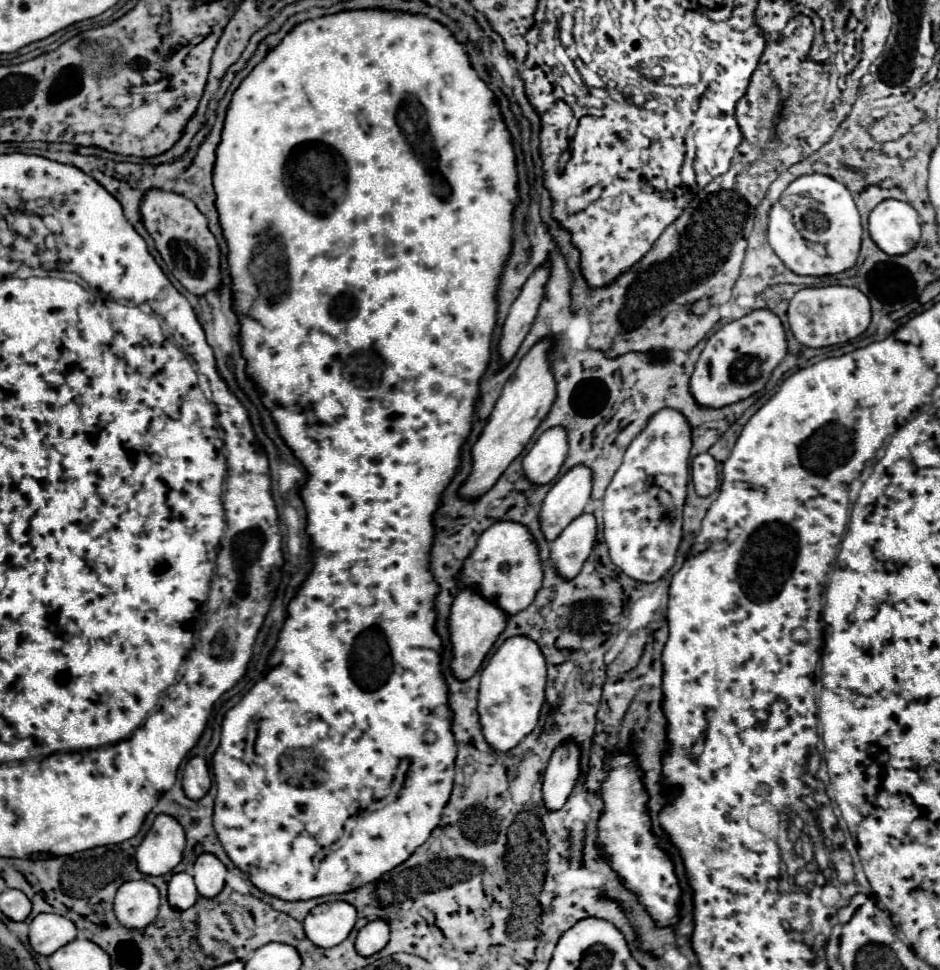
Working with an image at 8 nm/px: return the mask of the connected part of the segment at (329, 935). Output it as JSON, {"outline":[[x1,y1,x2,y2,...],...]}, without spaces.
{"outline":[[347,901,321,903,303,921,307,937,317,947,335,947,347,939,357,921,357,909]]}

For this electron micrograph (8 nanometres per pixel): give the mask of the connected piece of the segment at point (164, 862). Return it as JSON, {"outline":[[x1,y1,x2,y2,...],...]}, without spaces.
{"outline":[[157,815,153,827,137,847,137,867,145,875,169,873,183,855,185,829,171,815]]}

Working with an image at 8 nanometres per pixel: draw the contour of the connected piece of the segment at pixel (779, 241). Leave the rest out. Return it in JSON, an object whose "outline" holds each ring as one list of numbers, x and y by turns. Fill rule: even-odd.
{"outline":[[801,175,769,211,769,243,797,275,835,275,855,265,861,247,861,221,849,189,829,175]]}

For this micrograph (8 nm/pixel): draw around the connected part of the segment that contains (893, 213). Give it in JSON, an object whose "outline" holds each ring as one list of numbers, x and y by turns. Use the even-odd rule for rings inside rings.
{"outline":[[885,199,869,215,869,235,887,255,903,255,919,241,919,213,905,201]]}

